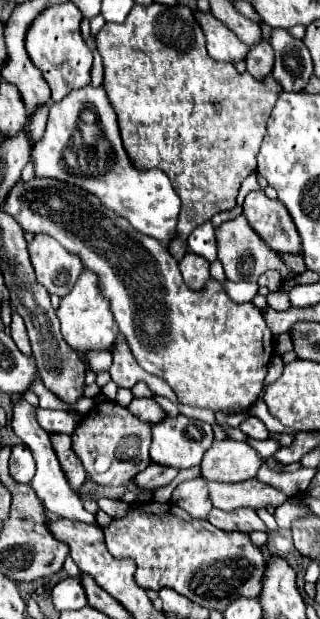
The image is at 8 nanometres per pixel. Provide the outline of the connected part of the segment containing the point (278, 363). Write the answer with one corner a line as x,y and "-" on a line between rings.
275,354
268,366
268,374
264,380
264,389
269,386
269,384
273,383
279,376
281,376
284,369
284,364
281,356

